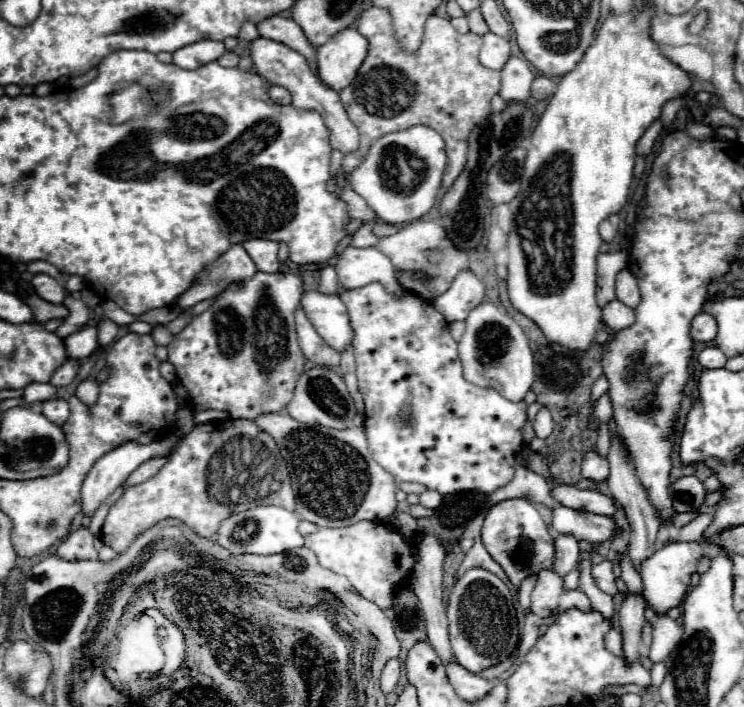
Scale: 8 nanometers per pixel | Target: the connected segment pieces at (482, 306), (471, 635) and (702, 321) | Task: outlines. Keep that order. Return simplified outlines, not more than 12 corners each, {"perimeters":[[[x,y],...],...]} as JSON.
{"perimeters":[[[490,302],[464,322],[464,378],[512,402],[534,382],[524,330]],[[470,568],[448,594],[460,666],[478,674],[518,646],[508,586]],[[706,312],[692,320],[690,336],[696,342],[716,338],[716,320]]]}

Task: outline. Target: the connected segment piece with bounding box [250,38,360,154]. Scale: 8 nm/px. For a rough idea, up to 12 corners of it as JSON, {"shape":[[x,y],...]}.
{"shape":[[256,38],[250,56],[292,104],[316,110],[332,148],[358,150],[358,128],[338,92],[326,88],[306,58],[286,44]]}

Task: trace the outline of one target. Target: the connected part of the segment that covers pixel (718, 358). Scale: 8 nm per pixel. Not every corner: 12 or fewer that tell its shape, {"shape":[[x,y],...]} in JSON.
{"shape":[[718,346],[698,354],[702,368],[724,368],[728,356]]}

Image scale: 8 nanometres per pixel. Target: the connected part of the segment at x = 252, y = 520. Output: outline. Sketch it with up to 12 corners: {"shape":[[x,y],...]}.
{"shape":[[256,506],[226,518],[216,542],[232,554],[304,546],[296,512]]}

